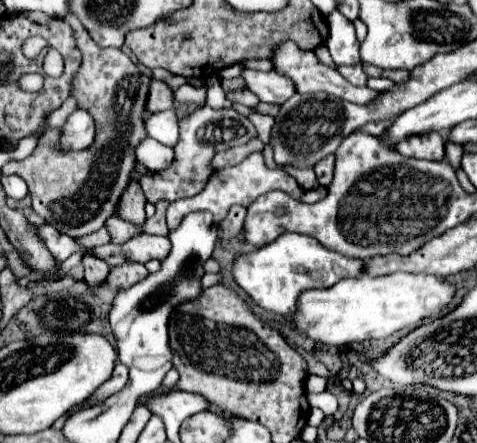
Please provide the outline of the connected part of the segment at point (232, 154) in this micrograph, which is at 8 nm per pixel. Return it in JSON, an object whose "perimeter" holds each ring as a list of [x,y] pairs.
{"perimeter":[[[252,139],[252,143],[244,145],[244,147],[232,147],[225,151],[218,152],[216,157],[212,159],[212,169],[224,169],[224,167],[232,167],[236,163],[240,163],[244,157],[248,157],[254,151],[260,151],[264,145],[260,139]]]}

